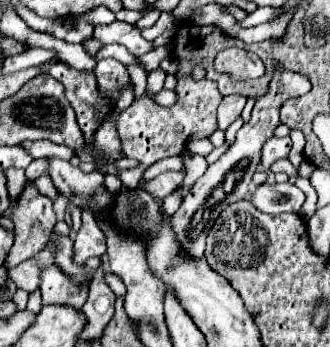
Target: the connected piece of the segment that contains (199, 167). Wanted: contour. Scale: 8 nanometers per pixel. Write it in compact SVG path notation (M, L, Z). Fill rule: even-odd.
M184 153L180 157L186 169L186 175L181 187L190 189L195 181L205 173L208 163L204 157L198 154Z

